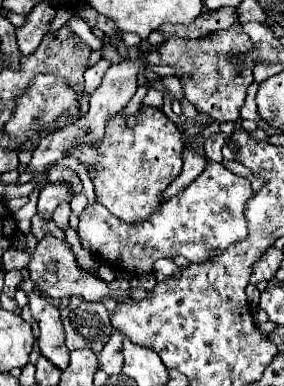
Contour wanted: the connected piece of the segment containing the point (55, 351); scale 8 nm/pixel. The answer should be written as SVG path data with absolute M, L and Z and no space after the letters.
M37 289L29 293L29 307L39 327L37 344L41 355L45 355L59 369L65 369L69 363L69 349L65 347L65 331L61 325L59 307L51 305Z

